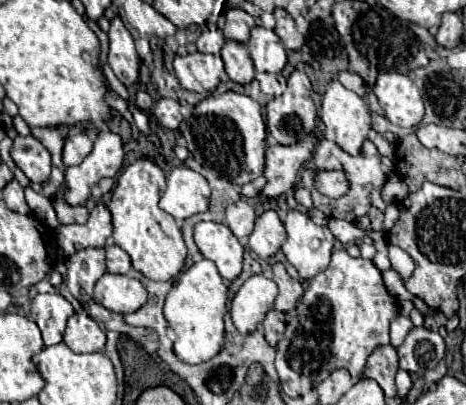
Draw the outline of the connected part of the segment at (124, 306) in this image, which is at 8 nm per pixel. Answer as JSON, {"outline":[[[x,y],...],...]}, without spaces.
{"outline":[[[105,273],[95,283],[95,301],[113,313],[127,315],[145,305],[147,291],[139,279]]]}

